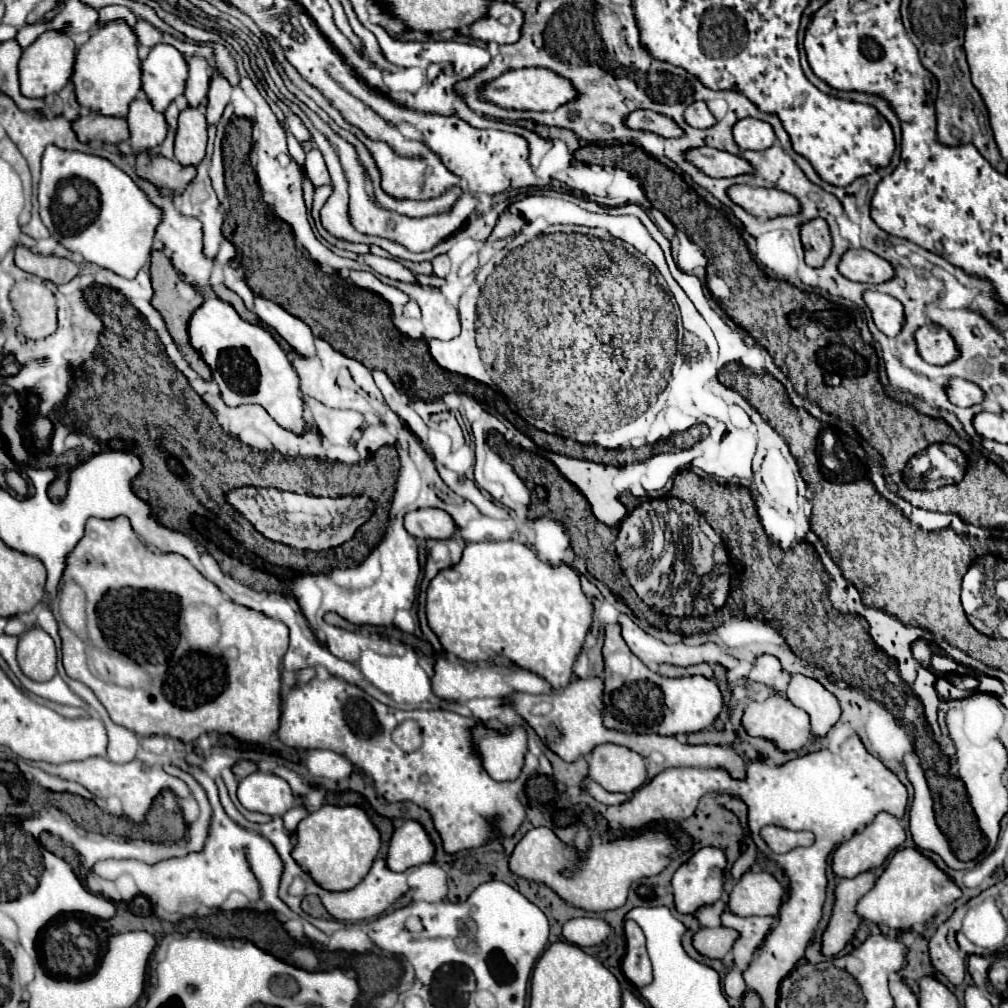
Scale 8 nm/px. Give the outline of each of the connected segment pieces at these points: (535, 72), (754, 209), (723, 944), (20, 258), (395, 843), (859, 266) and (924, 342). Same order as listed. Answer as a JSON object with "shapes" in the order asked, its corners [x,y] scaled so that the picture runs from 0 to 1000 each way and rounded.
{"shapes":[[[[518,67],[518,69],[504,69],[494,79],[486,81],[478,95],[498,107],[512,107],[512,109],[552,109],[558,103],[573,97],[573,89],[565,79],[554,75],[554,71],[544,67]]],[[[726,185],[722,194],[752,216],[770,216],[770,214],[788,214],[796,208],[792,196],[784,194],[782,190],[762,188],[762,187],[746,187],[746,185]]],[[[720,919],[694,921],[688,927],[688,940],[702,950],[716,952],[726,942],[726,937],[732,931],[734,931],[734,927],[728,921],[720,921]]],[[[22,242],[16,244],[16,256],[14,258],[16,258],[16,264],[22,266],[24,270],[36,272],[36,274],[50,278],[54,282],[65,282],[73,274],[77,274],[77,270],[79,270],[79,266],[65,256],[36,252]]],[[[403,813],[387,833],[385,861],[391,865],[401,865],[409,859],[417,859],[431,853],[431,835],[423,827],[421,819],[413,813]]],[[[857,246],[841,248],[835,254],[831,268],[841,278],[859,280],[859,282],[875,282],[887,276],[887,264],[881,258]]],[[[929,321],[915,323],[909,329],[909,339],[911,339],[913,353],[921,361],[938,363],[938,361],[946,359],[952,353],[950,343],[946,341],[946,335],[942,333],[942,329],[938,329],[937,325],[933,325]]]]}

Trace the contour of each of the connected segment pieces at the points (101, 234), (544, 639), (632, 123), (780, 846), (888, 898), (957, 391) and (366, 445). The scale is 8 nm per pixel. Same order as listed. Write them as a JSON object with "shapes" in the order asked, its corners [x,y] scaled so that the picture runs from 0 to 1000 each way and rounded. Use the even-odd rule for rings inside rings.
{"shapes":[[[[50,143],[41,159],[38,200],[41,203],[39,210],[42,220],[50,228],[50,232],[56,234],[63,246],[81,252],[85,260],[107,266],[123,276],[133,276],[139,266],[149,260],[153,230],[161,218],[161,208],[147,196],[147,192],[139,185],[135,185],[135,181],[123,169],[113,165],[109,159],[93,153],[63,149]],[[71,176],[83,177],[95,185],[99,192],[99,206],[93,206],[89,222],[83,222],[71,232],[63,232],[52,220],[50,203],[60,181]]],[[[502,536],[502,538],[472,538],[472,540],[462,540],[460,548],[458,548],[458,556],[454,560],[450,560],[450,563],[440,563],[438,567],[435,567],[435,571],[431,571],[431,575],[425,581],[425,595],[423,595],[423,609],[425,609],[425,621],[429,623],[429,627],[437,633],[437,639],[442,643],[442,647],[450,649],[456,655],[464,655],[464,657],[476,657],[476,655],[488,655],[492,651],[500,651],[506,657],[514,659],[516,663],[522,663],[538,673],[542,673],[548,683],[560,683],[565,673],[567,673],[567,659],[579,639],[579,633],[587,621],[587,607],[589,601],[583,595],[583,591],[579,589],[577,581],[575,581],[575,571],[571,569],[569,563],[565,563],[563,560],[546,560],[546,558],[538,558],[534,556],[532,548],[518,538],[512,536]]],[[[647,109],[627,111],[621,119],[621,125],[629,127],[629,129],[643,129],[643,131],[649,131],[649,133],[661,135],[661,137],[677,135],[677,127],[673,125],[671,119],[665,119],[663,115],[657,115],[657,113],[647,111]]],[[[772,819],[756,821],[756,829],[762,835],[762,839],[770,845],[782,845],[790,839],[804,839],[808,835],[806,825],[790,825],[790,823],[772,821]]],[[[895,841],[883,851],[867,881],[851,895],[849,905],[863,915],[877,915],[883,921],[895,923],[903,921],[905,917],[917,917],[931,905],[935,897],[950,893],[952,887],[954,885],[948,875],[938,865],[935,865],[921,849],[917,849],[909,841]]],[[[946,375],[940,379],[940,393],[948,403],[966,403],[978,397],[978,391],[974,389],[974,385],[970,385],[970,381],[954,375]]],[[[363,423],[359,427],[357,437],[353,438],[353,446],[357,452],[367,452],[371,446],[383,442],[383,440],[391,440],[393,435],[383,427],[383,423]]]]}

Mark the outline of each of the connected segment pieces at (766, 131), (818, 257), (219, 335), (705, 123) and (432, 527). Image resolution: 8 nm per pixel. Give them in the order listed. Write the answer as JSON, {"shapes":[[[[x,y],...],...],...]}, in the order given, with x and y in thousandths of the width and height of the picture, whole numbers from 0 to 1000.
{"shapes":[[[[738,117],[728,125],[728,139],[736,149],[760,149],[770,141],[766,123],[752,117]]],[[[810,216],[806,220],[796,222],[794,232],[796,232],[798,248],[800,248],[800,262],[806,266],[815,266],[825,246],[825,232],[819,218]]],[[[206,294],[202,302],[190,312],[187,321],[188,341],[198,349],[218,381],[220,395],[226,403],[258,401],[282,425],[292,429],[302,427],[302,405],[296,391],[296,371],[286,359],[282,347],[270,331],[236,313],[236,310],[216,294]]],[[[688,101],[681,107],[679,119],[688,127],[706,127],[710,123],[710,117],[702,109],[700,101]]],[[[415,504],[405,508],[401,514],[403,526],[419,536],[433,534],[448,534],[454,524],[450,524],[450,516],[442,512],[442,508],[435,508],[435,504]]]]}

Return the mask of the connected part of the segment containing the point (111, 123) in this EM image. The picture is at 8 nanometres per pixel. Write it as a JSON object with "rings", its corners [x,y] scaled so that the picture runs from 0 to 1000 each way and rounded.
{"rings":[[[81,109],[73,121],[73,131],[81,141],[119,143],[129,137],[129,127],[121,115],[101,115],[91,109]]]}

